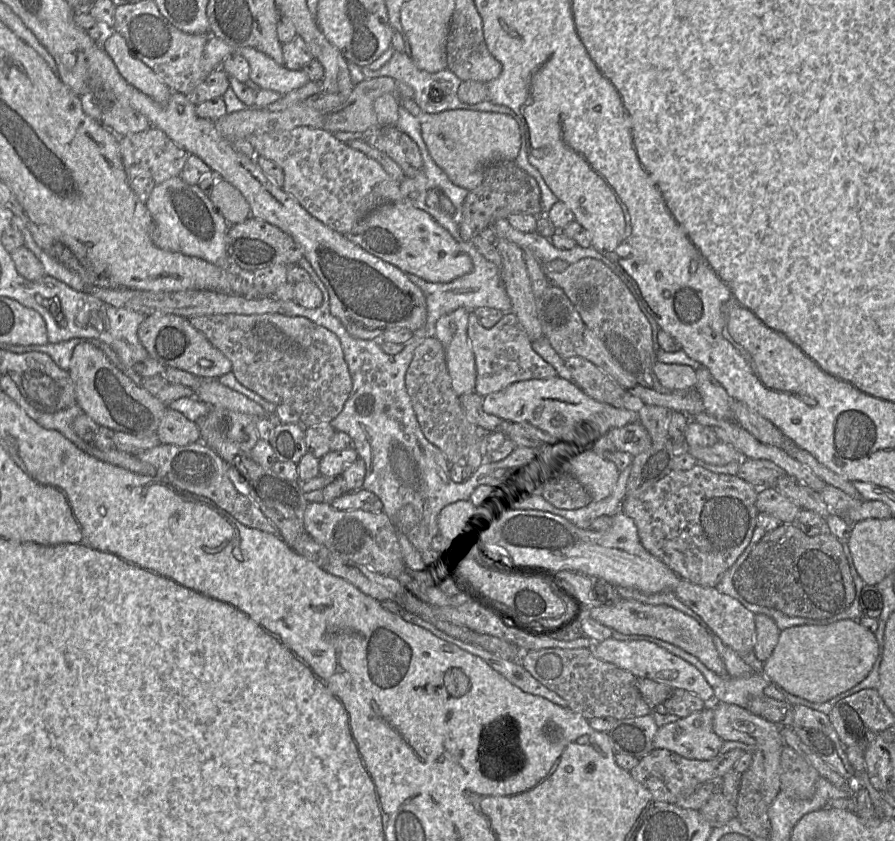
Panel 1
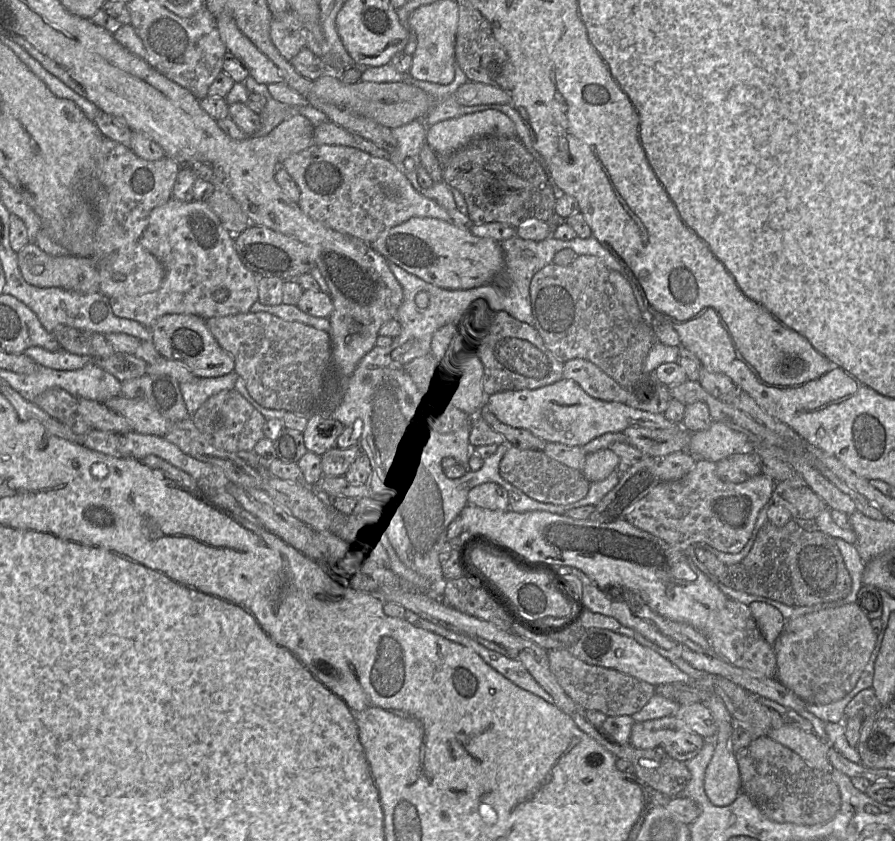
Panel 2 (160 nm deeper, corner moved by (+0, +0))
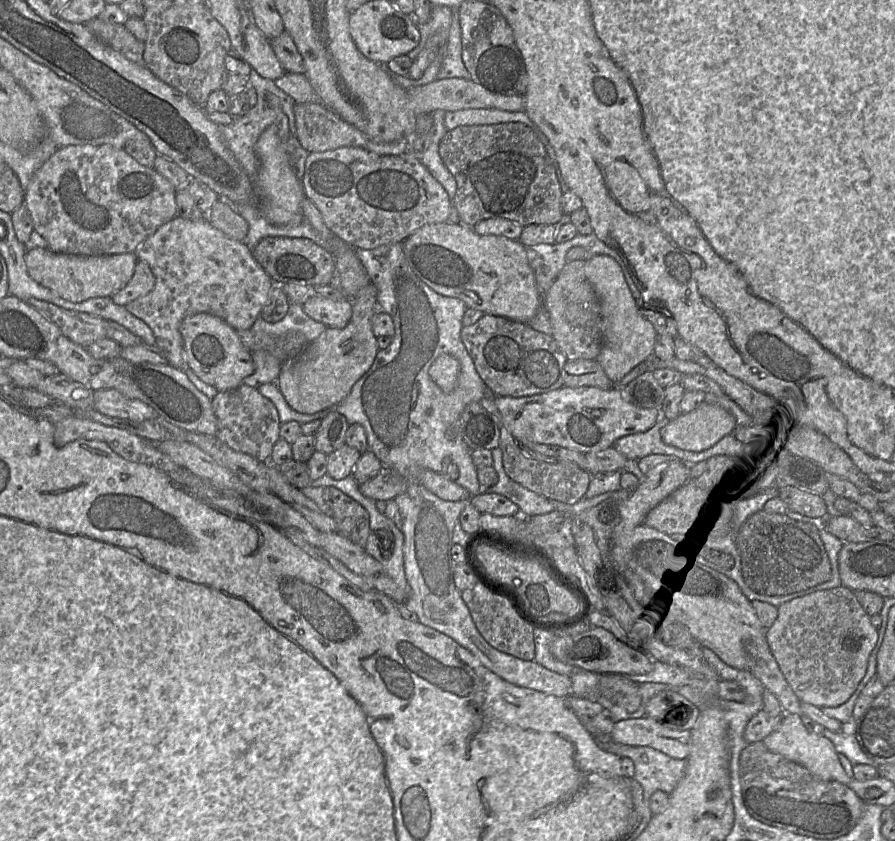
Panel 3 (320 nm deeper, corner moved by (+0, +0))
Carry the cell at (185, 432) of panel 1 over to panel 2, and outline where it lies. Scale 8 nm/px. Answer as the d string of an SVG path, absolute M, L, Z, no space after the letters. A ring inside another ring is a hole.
M123 395L110 398L104 404L123 416L134 431L145 435L163 437L172 423L177 422L165 418L147 401L126 398Z

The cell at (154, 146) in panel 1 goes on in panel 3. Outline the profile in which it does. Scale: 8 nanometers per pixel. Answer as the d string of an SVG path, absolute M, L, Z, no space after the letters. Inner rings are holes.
M104 144L68 145L58 149L34 173L25 189L24 205L34 230L55 253L112 255L134 253L160 226L177 216L176 190L154 168L139 164L124 149Z

